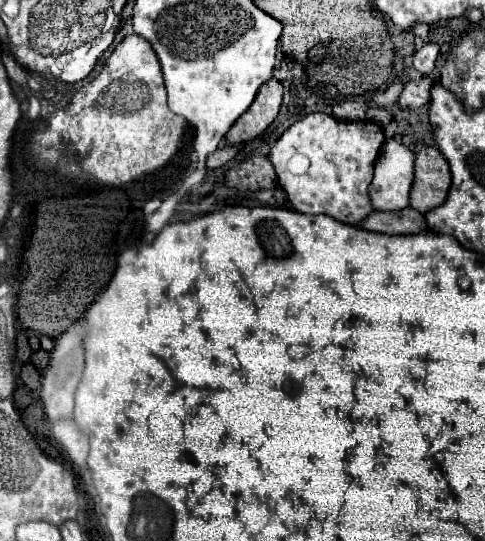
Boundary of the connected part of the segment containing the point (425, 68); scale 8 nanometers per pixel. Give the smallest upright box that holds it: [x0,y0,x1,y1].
[414,44,440,74]

